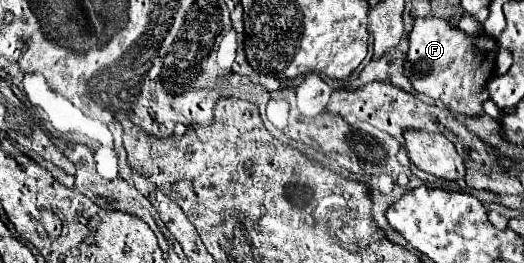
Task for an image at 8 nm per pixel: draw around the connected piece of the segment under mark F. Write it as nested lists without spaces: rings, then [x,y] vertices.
[[[416,18],[408,34],[410,50],[404,60],[404,74],[410,78],[416,92],[434,98],[448,110],[464,116],[482,116],[482,104],[490,98],[486,92],[488,80],[494,76],[498,44],[488,34],[468,36],[458,26],[450,26],[442,18]]]

